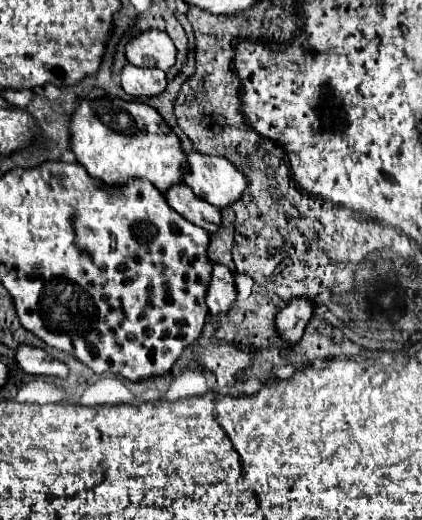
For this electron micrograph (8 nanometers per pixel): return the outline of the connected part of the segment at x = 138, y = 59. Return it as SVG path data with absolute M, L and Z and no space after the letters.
M145 31L125 49L127 61L135 67L157 67L167 73L177 61L177 49L163 31Z

